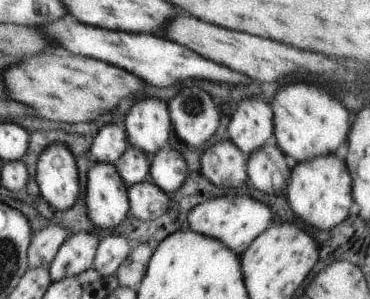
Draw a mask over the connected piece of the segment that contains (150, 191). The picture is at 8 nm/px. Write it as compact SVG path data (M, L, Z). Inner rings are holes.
M149 178L138 184L127 187L127 197L129 200L129 212L138 220L154 220L162 216L168 207L172 196Z

